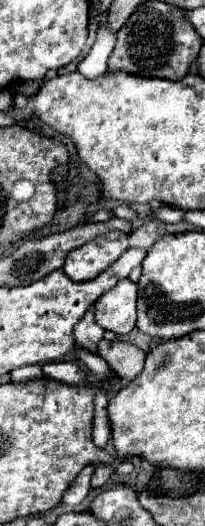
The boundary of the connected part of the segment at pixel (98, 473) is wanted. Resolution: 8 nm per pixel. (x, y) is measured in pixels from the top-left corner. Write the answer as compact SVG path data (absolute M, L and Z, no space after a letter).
M97 465L97 467L95 467L95 473L93 473L93 479L91 479L91 487L93 487L93 489L103 487L103 485L109 481L111 473L113 473L113 469L111 469L111 467Z

